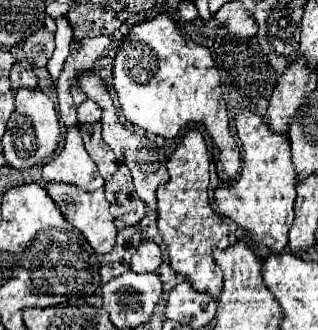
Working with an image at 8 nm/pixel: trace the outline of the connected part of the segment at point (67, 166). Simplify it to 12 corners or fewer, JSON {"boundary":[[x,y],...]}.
{"boundary":[[79,125],[65,133],[63,149],[43,165],[45,183],[103,187],[87,155]]}

